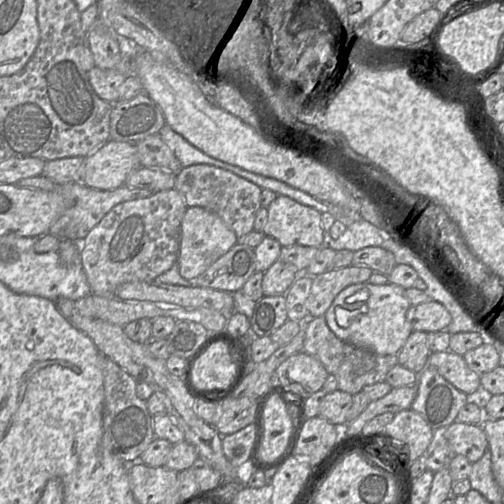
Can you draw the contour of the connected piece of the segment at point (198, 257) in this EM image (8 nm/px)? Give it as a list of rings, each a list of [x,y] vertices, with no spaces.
[[[188,207],[181,223],[180,249],[176,263],[180,275],[187,280],[196,278],[237,243],[236,234],[218,215],[202,207]]]

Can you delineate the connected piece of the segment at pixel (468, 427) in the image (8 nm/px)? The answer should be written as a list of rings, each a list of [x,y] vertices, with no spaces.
[[[453,422],[446,428],[446,438],[455,454],[477,462],[488,449],[488,440],[483,426]]]

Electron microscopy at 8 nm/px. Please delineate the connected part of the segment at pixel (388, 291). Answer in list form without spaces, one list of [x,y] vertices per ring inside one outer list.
[[[362,282],[340,291],[324,318],[330,330],[341,340],[379,355],[393,355],[398,354],[413,332],[407,320],[410,306],[405,288],[392,283],[374,285]]]

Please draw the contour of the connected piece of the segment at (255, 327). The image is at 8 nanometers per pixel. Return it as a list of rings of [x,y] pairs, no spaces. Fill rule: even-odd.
[[[285,295],[263,296],[256,301],[249,318],[252,332],[256,336],[270,336],[288,320]]]

